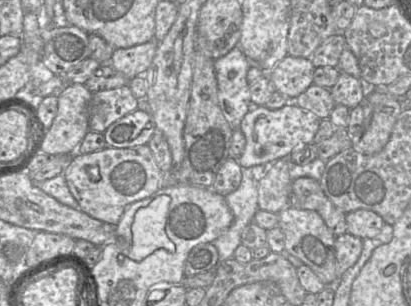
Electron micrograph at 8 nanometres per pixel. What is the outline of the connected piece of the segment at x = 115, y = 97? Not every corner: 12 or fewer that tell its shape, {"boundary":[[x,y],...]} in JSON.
{"boundary":[[128,85],[93,92],[89,131],[103,134],[135,111]]}

